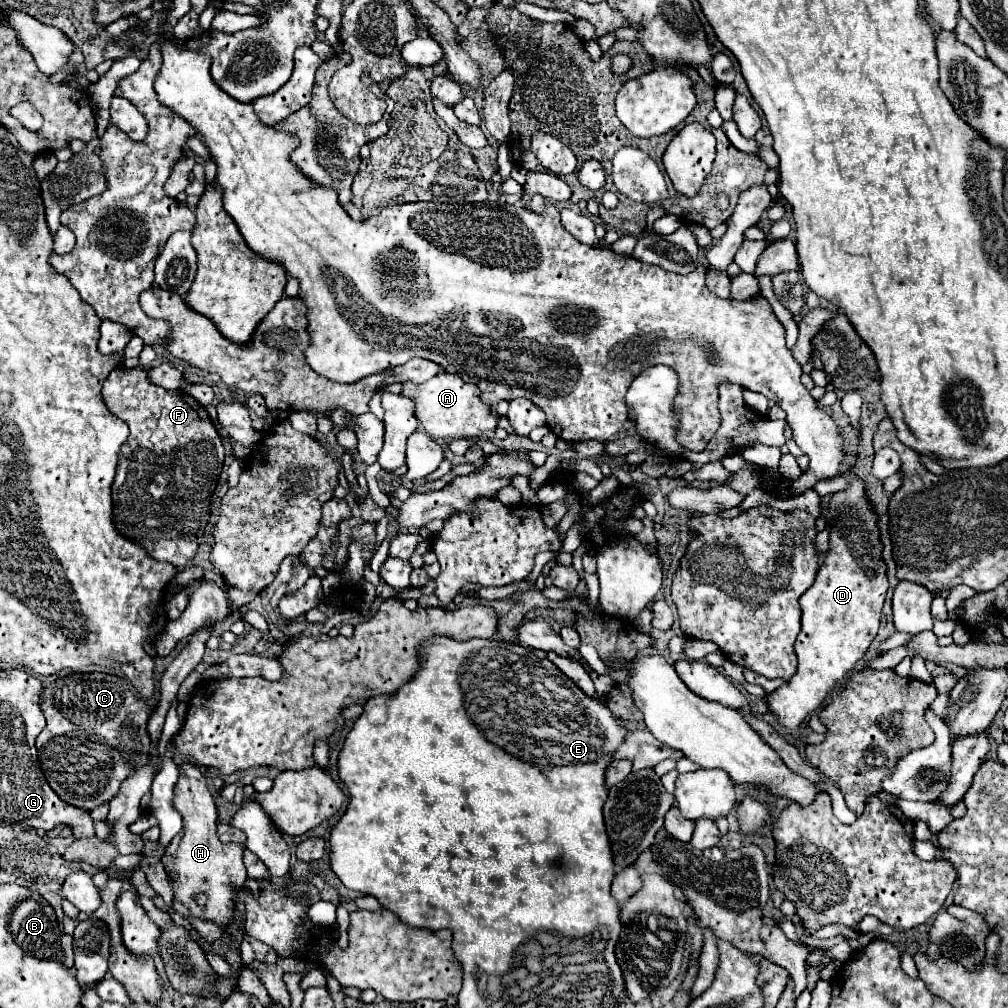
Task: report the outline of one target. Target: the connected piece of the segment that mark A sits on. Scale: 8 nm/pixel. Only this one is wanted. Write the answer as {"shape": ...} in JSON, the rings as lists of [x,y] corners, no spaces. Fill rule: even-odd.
{"shape":[[[438,372],[432,380],[424,384],[402,382],[402,394],[416,404],[416,418],[420,426],[436,440],[454,440],[454,438],[494,438],[498,414],[492,414],[488,406],[480,400],[480,392],[474,384],[464,382],[458,374]]]}

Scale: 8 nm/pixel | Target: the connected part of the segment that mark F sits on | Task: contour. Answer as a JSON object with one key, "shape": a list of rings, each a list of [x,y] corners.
{"shape":[[[114,368],[104,382],[102,396],[108,410],[122,418],[130,428],[130,438],[120,450],[120,462],[112,484],[116,526],[124,536],[144,546],[152,558],[170,562],[178,568],[190,566],[202,542],[204,528],[210,518],[210,498],[224,466],[224,444],[212,418],[190,394],[170,392],[152,384],[148,370],[144,368]]]}

